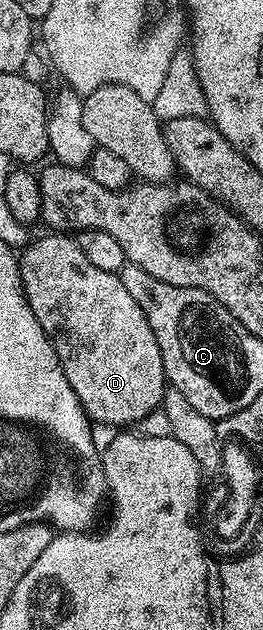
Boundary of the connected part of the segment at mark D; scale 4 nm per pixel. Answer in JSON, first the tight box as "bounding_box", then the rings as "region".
{"bounding_box":[19,235,169,425],"region":[[[47,235],[51,236],[32,239],[19,256],[19,273],[29,306],[37,322],[41,322],[41,330],[45,330],[65,378],[69,378],[69,386],[73,386],[73,394],[77,394],[88,417],[96,425],[138,425],[145,414],[160,411],[163,395],[169,387],[153,326],[149,326],[149,318],[141,310],[137,298],[125,290],[122,275],[93,266],[70,235]]]}

